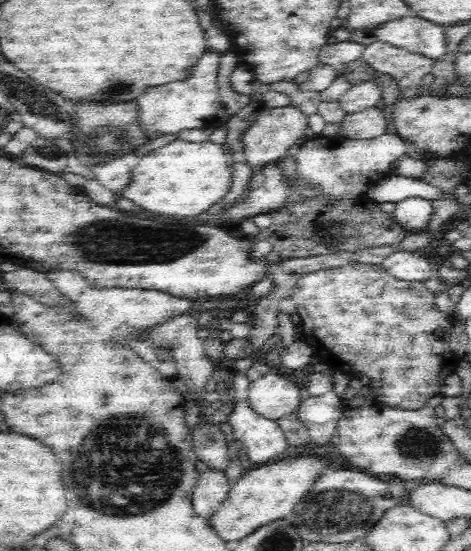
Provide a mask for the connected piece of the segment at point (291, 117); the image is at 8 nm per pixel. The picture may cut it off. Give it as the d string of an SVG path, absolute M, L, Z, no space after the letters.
M264 105L256 121L241 135L243 156L253 170L262 169L266 164L274 164L284 154L294 152L296 141L306 135L307 115L294 106L272 107Z

